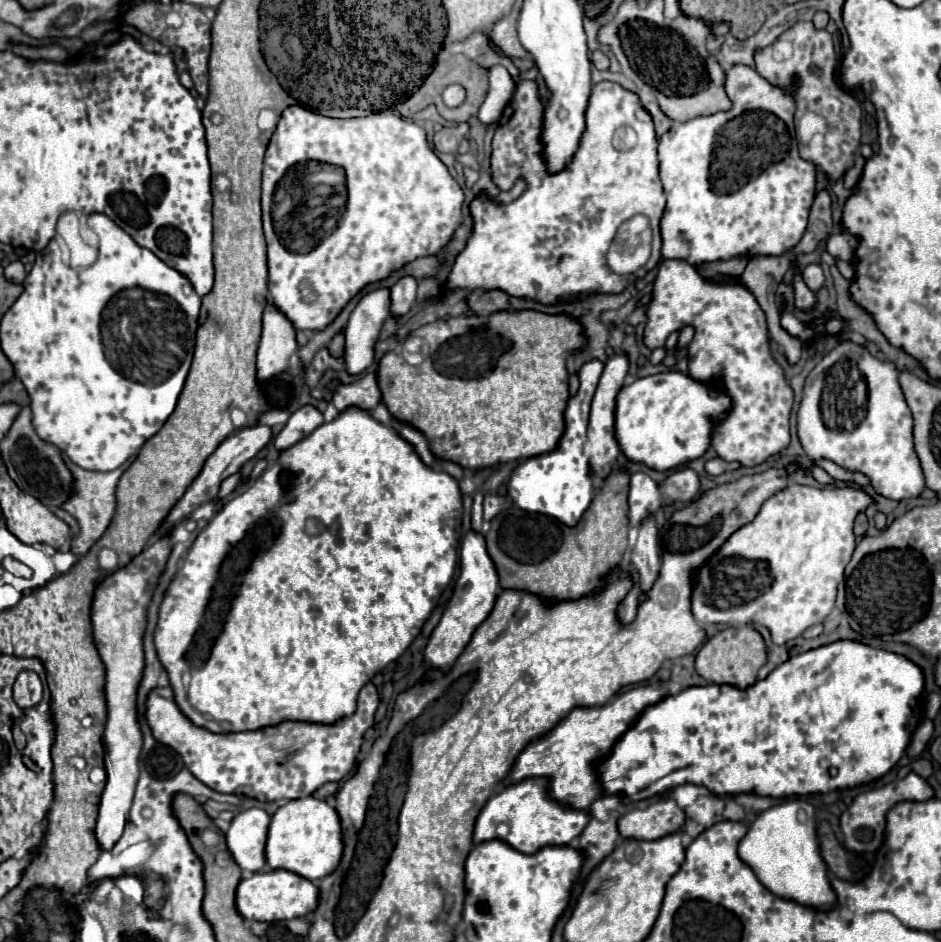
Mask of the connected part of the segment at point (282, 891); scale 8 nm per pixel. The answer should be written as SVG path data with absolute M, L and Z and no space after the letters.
M289 870L255 872L251 878L241 880L235 892L237 912L245 920L259 920L259 922L277 922L277 920L307 916L317 908L317 900L319 900L319 888L311 880L297 876Z

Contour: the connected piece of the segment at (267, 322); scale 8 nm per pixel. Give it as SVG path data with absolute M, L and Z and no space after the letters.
M269 300L263 312L263 334L257 350L257 378L267 380L287 370L297 348L295 326L291 326L291 320Z

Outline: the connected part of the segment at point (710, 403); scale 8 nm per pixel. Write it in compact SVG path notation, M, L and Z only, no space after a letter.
M679 370L661 372L655 376L639 378L629 386L623 386L617 396L615 408L615 434L625 452L633 462L643 462L653 470L667 472L681 464L701 458L711 446L711 426L731 412L731 396L723 390L723 384L695 382L689 374Z

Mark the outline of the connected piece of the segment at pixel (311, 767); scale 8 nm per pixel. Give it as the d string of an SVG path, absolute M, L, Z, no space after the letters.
M367 684L357 700L357 712L333 726L281 722L267 730L213 734L189 722L173 700L173 690L153 688L147 696L145 718L153 738L173 748L191 770L191 774L209 788L225 794L241 794L261 802L291 800L311 796L327 782L343 780L357 764L363 734L373 726L373 714L379 706L379 694L373 684Z

